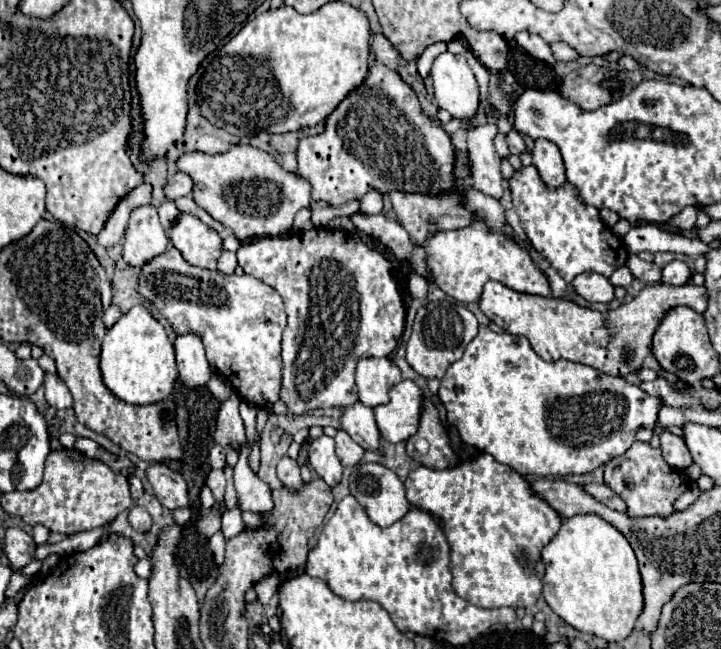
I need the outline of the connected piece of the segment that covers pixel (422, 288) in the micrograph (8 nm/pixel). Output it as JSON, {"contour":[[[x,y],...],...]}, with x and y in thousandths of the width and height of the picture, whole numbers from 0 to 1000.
{"contour":[[[577,419],[566,422],[566,447],[574,459],[591,459],[591,444],[594,444],[594,435],[583,422]]]}

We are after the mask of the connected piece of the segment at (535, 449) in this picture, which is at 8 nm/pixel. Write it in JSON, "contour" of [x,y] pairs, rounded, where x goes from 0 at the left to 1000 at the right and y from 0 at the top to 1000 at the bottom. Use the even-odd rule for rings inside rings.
{"contour":[[[666,502],[663,518],[646,533],[644,549],[619,570],[607,610],[621,632],[621,650],[632,656],[646,684],[682,700],[691,712],[710,718],[718,730],[738,733],[816,730],[827,724],[865,700],[882,678],[888,659],[907,663],[918,629],[915,610],[902,610],[865,582],[843,579],[821,564],[788,555],[755,558],[727,518],[705,512],[691,515],[677,502]]]}

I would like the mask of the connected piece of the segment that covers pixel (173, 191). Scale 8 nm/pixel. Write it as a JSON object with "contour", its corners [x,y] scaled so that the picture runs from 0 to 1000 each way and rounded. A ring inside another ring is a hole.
{"contour":[[[244,265],[241,271],[236,271],[230,287],[227,287],[227,302],[233,308],[244,308],[244,305],[261,302],[264,296],[266,296],[266,277],[264,277],[264,271],[255,271],[252,265]]]}

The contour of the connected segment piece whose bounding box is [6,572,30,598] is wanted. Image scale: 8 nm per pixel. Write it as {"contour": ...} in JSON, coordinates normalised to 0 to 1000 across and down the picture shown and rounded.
{"contour":[[[19,881],[19,888],[17,888],[17,894],[14,894],[14,900],[11,900],[11,906],[8,906],[8,921],[17,921],[33,900],[39,900],[42,897],[42,891],[39,888],[31,888],[28,881]]]}

